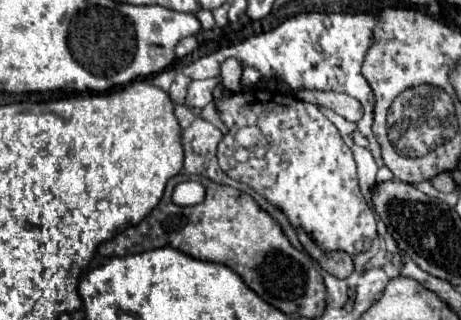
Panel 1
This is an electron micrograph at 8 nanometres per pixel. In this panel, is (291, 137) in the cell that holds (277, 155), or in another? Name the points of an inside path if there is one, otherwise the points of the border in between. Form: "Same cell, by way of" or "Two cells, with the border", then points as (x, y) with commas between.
Same cell, by way of (285, 147)

